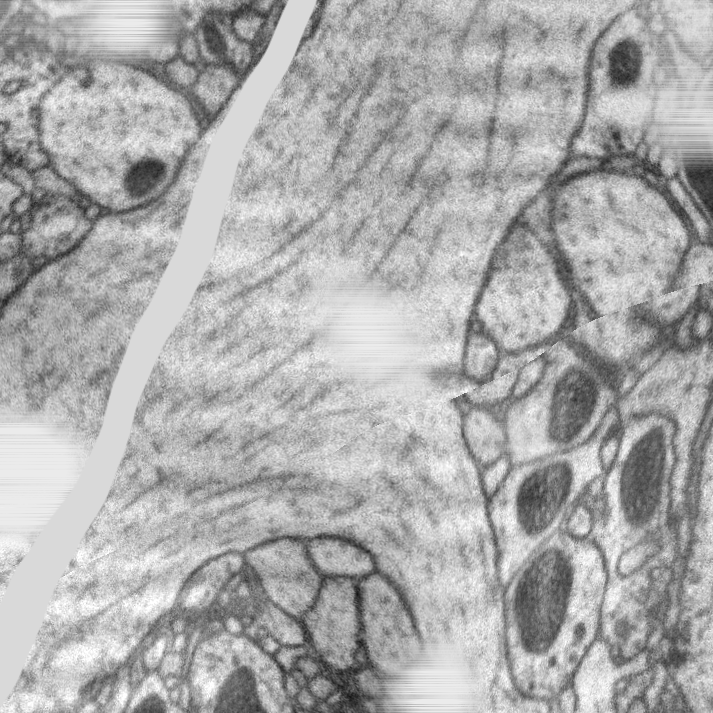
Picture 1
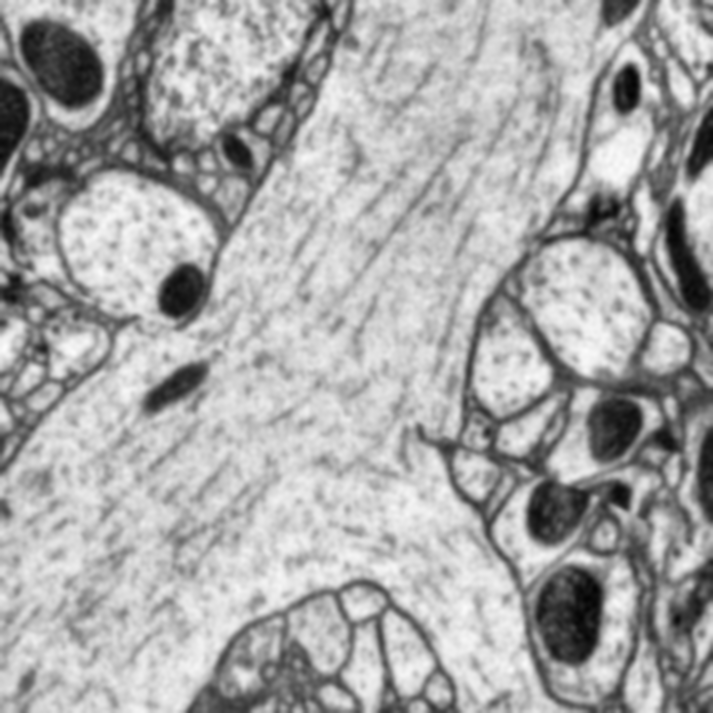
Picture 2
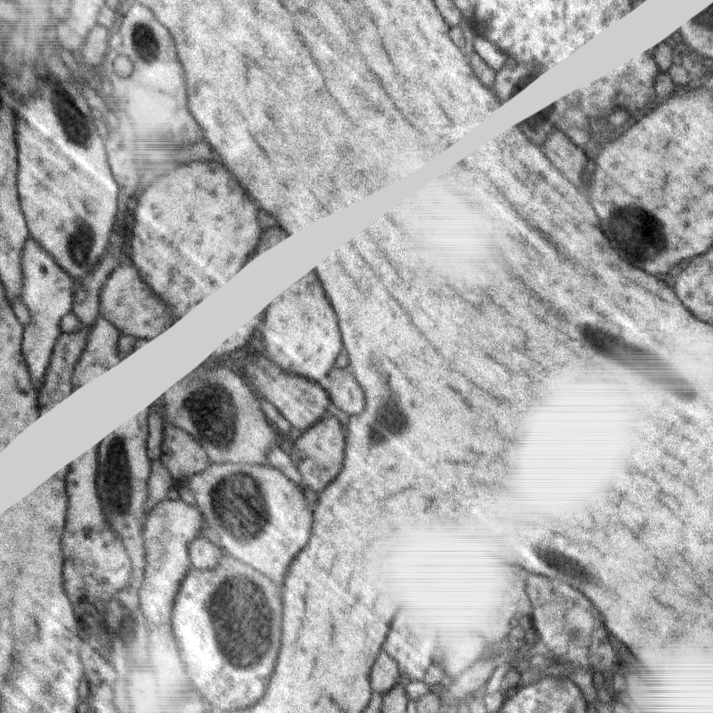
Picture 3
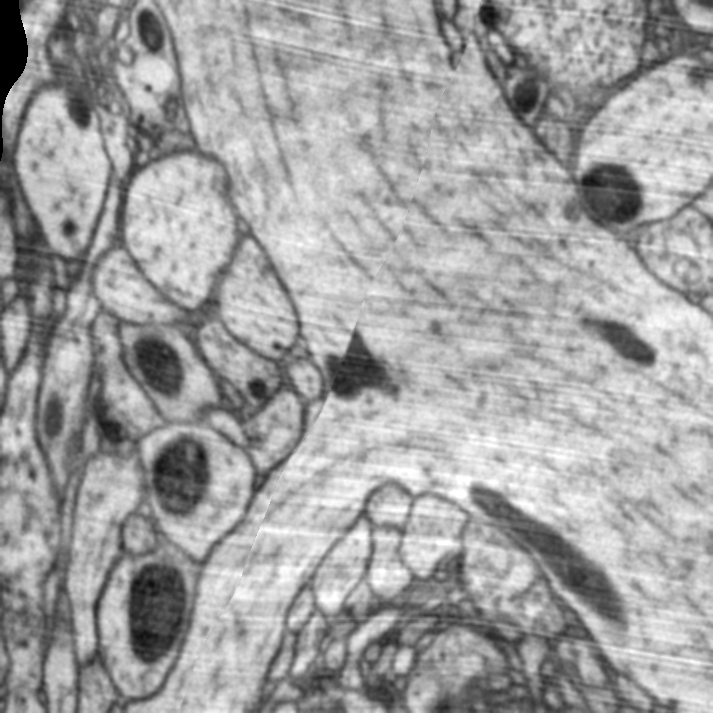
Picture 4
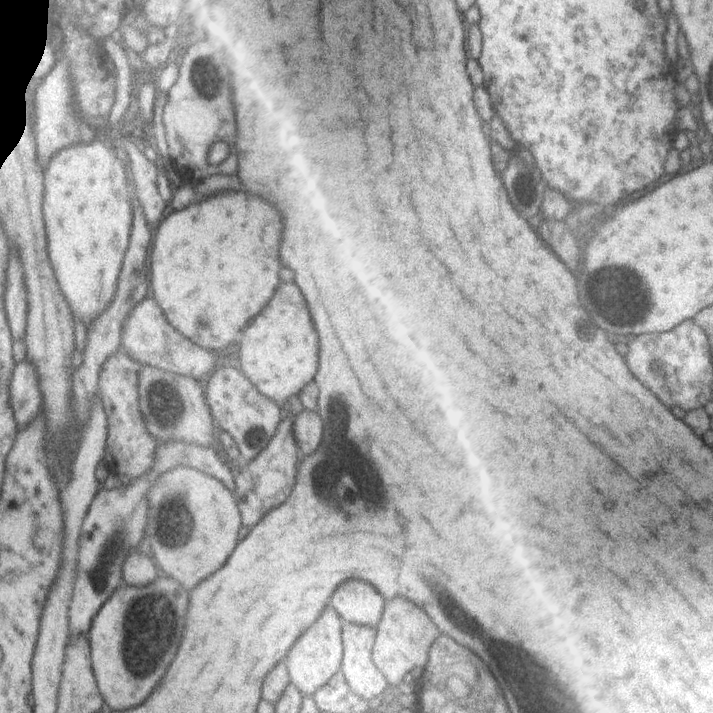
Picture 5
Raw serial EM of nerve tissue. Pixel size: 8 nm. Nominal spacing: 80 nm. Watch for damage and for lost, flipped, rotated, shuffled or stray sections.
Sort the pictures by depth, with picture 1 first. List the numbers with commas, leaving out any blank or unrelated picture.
1, 2, 3, 4, 5

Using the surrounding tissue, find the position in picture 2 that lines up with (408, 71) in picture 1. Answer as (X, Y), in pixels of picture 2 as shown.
(416, 140)

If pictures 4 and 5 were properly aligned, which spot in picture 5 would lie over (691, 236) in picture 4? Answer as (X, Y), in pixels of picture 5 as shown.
(684, 350)

